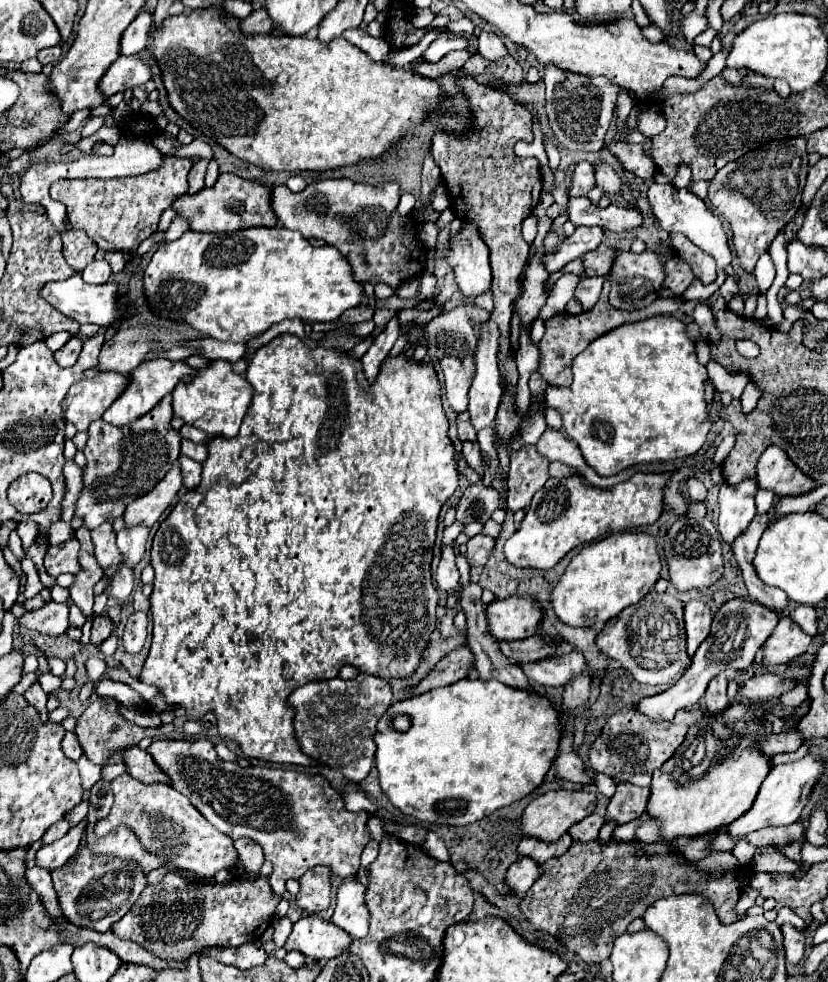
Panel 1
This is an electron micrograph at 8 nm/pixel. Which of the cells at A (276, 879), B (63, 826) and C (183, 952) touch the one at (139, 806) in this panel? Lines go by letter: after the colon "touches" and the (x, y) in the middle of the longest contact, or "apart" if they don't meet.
A: touches (201, 812)
B: apart
C: touches (189, 874)

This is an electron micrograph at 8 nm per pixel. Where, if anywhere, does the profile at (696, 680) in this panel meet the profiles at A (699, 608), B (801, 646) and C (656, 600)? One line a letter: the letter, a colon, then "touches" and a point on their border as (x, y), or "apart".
A: touches (705, 638)
B: touches (770, 633)
C: touches (686, 669)

